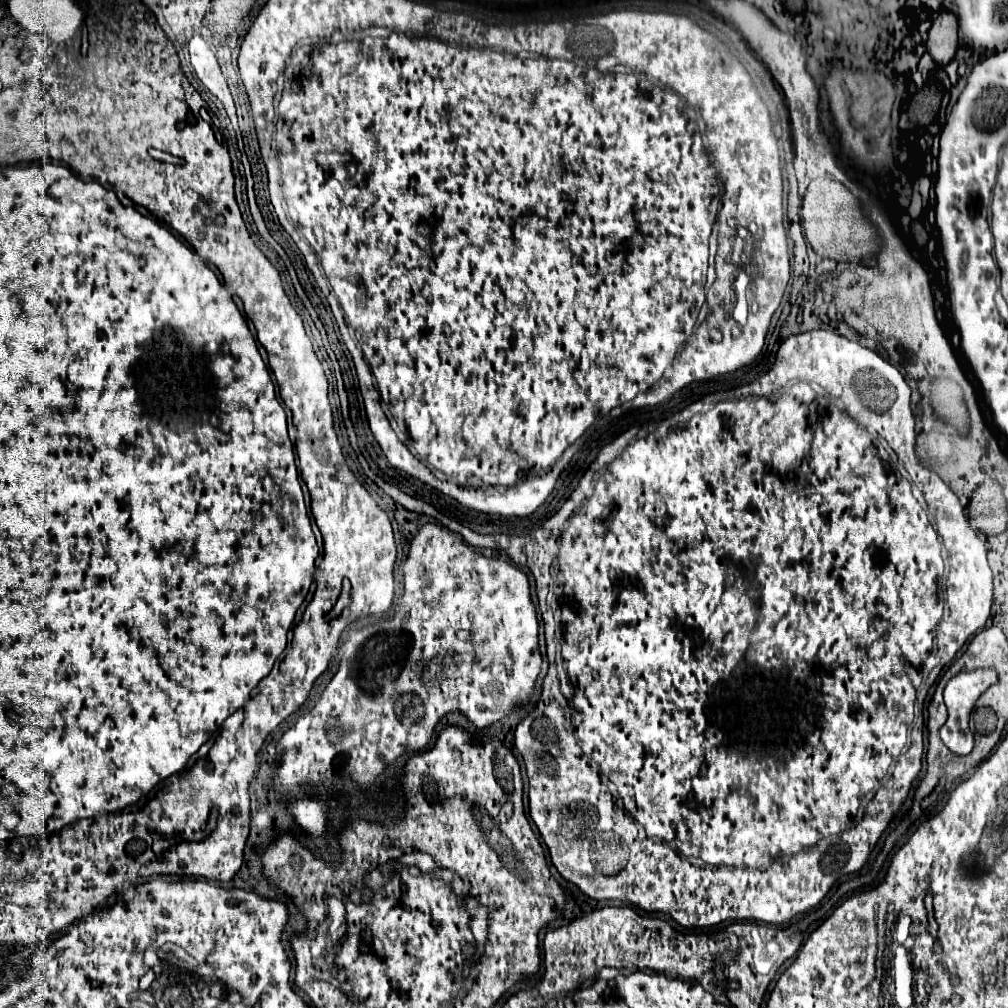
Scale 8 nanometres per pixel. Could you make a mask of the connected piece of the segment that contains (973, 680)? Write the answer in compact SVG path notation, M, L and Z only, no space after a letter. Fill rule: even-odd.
M976 669L972 673L958 673L958 675L952 677L944 689L944 703L948 707L948 721L944 723L944 727L940 729L940 737L944 741L944 745L956 753L956 755L968 755L974 747L974 735L970 731L970 713L978 701L978 697L992 685L996 683L998 675L996 671L990 671L990 669Z

